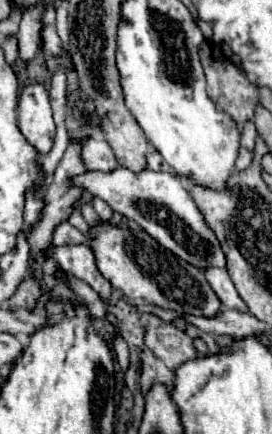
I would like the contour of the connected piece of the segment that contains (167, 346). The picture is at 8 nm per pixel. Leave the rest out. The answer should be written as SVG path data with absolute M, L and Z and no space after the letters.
M140 314L140 326L144 330L146 346L170 368L176 370L186 358L196 358L196 350L192 346L192 338L186 336L174 324L154 316L154 314Z

